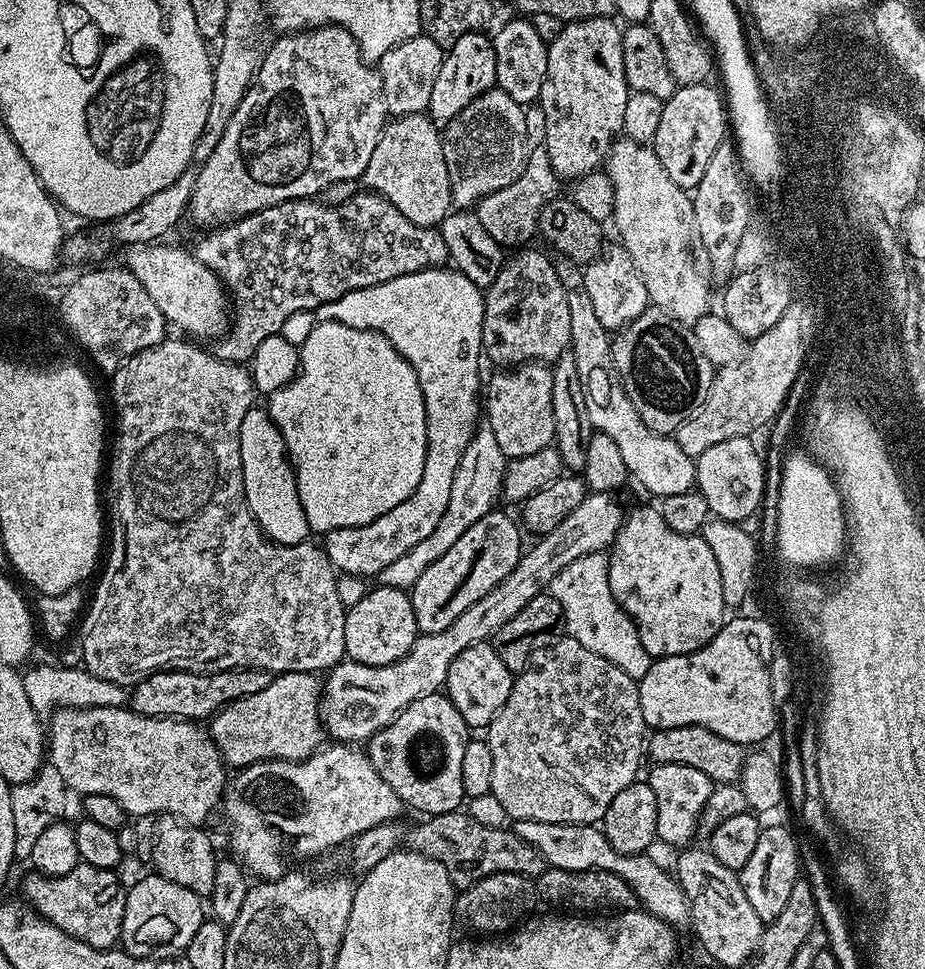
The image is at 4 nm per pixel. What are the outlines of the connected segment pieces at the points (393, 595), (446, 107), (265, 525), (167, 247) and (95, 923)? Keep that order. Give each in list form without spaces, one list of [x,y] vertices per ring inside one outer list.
[[[375,586],[347,609],[344,618],[344,651],[347,659],[366,666],[386,666],[398,662],[412,649],[418,629],[412,597],[402,588]]]
[[[484,32],[462,34],[462,38],[458,38],[458,42],[454,42],[454,46],[445,51],[438,78],[434,78],[427,115],[437,125],[449,124],[466,106],[470,106],[470,102],[474,102],[474,98],[489,92],[496,84],[495,62],[495,46]]]
[[[253,406],[243,418],[242,430],[239,431],[239,452],[242,454],[244,496],[260,528],[279,544],[305,543],[312,531],[298,496],[295,468],[288,459],[281,432],[265,409]]]
[[[169,242],[154,244],[129,244],[123,249],[123,267],[132,272],[138,282],[154,298],[154,306],[162,310],[165,321],[169,325],[177,324],[184,332],[190,332],[191,337],[225,335],[230,324],[230,297],[214,270],[200,261],[191,251],[175,248]]]
[[[79,863],[70,874],[45,876],[32,874],[24,884],[23,899],[44,919],[58,926],[66,934],[95,948],[112,950],[122,936],[122,918],[126,910],[126,888],[120,885],[115,871],[98,870]]]

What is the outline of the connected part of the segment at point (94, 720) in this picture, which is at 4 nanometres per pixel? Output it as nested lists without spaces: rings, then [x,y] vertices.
[[[117,706],[115,708],[62,708],[51,713],[50,720],[52,720],[52,728],[50,724],[50,737],[46,742],[46,752],[50,757],[50,764],[57,768],[58,773],[62,774],[62,780],[65,782],[66,788],[73,793],[75,791],[80,792],[79,794],[84,796],[89,796],[90,794],[110,794],[110,798],[114,798],[114,802],[118,802],[123,806],[125,813],[129,817],[139,818],[142,816],[167,814],[175,816],[177,821],[193,826],[203,825],[205,823],[203,820],[215,808],[217,811],[221,807],[224,790],[230,776],[229,773],[224,773],[226,771],[224,757],[220,755],[218,746],[212,741],[207,727],[175,716],[143,716],[133,712],[131,707],[128,706]]]

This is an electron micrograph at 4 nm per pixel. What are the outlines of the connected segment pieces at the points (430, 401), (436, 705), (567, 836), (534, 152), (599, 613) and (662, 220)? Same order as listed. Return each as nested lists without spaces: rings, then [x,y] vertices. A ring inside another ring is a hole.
[[[455,267],[424,268],[414,274],[406,274],[398,278],[390,278],[390,282],[382,282],[378,286],[366,286],[362,290],[354,290],[350,294],[342,294],[329,304],[315,309],[317,321],[336,320],[339,324],[355,328],[371,328],[381,332],[388,341],[414,366],[414,374],[418,374],[418,384],[422,386],[422,394],[426,402],[426,466],[422,470],[422,482],[406,498],[406,502],[398,502],[394,510],[382,514],[382,518],[374,518],[366,526],[354,526],[327,533],[323,537],[322,547],[330,558],[333,568],[344,576],[361,578],[379,577],[390,562],[394,562],[406,550],[418,546],[422,538],[427,538],[434,526],[442,522],[442,514],[446,514],[446,502],[450,502],[450,482],[454,482],[454,470],[458,470],[458,462],[462,462],[462,454],[466,454],[466,446],[470,446],[470,438],[478,427],[482,416],[482,376],[480,380],[480,360],[482,361],[482,314],[484,313],[484,292],[470,278],[457,272]]]
[[[435,692],[410,702],[390,726],[378,730],[378,734],[367,741],[366,755],[391,795],[393,792],[423,814],[441,816],[457,811],[465,803],[462,753],[469,739],[470,729],[462,714],[449,702],[447,695]]]
[[[517,820],[514,824],[514,830],[522,842],[530,842],[542,854],[545,865],[571,872],[581,872],[582,870],[606,870],[610,874],[618,874],[618,878],[625,880],[632,888],[632,893],[636,895],[637,901],[642,905],[643,911],[656,916],[659,920],[666,921],[673,926],[687,925],[690,920],[690,909],[688,900],[684,896],[684,891],[680,889],[680,883],[677,882],[675,875],[663,872],[654,861],[651,855],[641,854],[639,856],[623,856],[606,842],[603,831],[596,824],[555,824],[554,822],[534,822],[533,820]]]
[[[543,144],[533,145],[529,149],[527,164],[519,178],[509,186],[503,187],[502,190],[495,191],[494,194],[486,195],[477,201],[474,210],[476,217],[501,247],[523,247],[539,231],[537,222],[541,216],[542,207],[546,202],[555,200],[561,195],[560,184],[562,185],[561,177],[553,169],[549,152]]]
[[[607,551],[590,552],[570,562],[552,579],[550,595],[562,606],[567,635],[582,642],[586,650],[594,650],[606,662],[614,662],[618,670],[630,674],[637,682],[650,670],[654,657],[642,646],[635,622],[625,614],[610,590]]]
[[[617,139],[606,157],[606,171],[616,191],[616,207],[611,219],[616,222],[619,243],[630,254],[646,286],[649,301],[666,310],[666,314],[691,325],[710,312],[709,277],[702,268],[700,273],[699,266],[692,261],[696,226],[692,197],[662,170],[662,162],[658,162],[647,143],[624,139]]]

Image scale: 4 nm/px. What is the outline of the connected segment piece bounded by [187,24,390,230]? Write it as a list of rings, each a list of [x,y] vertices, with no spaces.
[[[325,24],[291,34],[284,34],[279,38],[281,40],[276,40],[272,45],[267,45],[266,51],[263,53],[263,59],[256,71],[255,79],[242,98],[238,110],[234,110],[234,118],[230,118],[230,126],[226,126],[226,134],[222,134],[222,142],[218,142],[214,154],[210,154],[210,158],[206,158],[206,162],[199,165],[196,172],[196,182],[188,203],[187,215],[190,220],[192,216],[194,223],[201,224],[201,229],[211,230],[217,226],[235,222],[242,216],[249,216],[270,206],[278,206],[287,200],[319,197],[321,195],[319,192],[323,188],[328,188],[331,184],[340,184],[343,180],[359,181],[366,170],[367,163],[373,157],[374,146],[378,145],[379,136],[390,120],[388,107],[386,106],[386,94],[382,91],[380,73],[369,61],[364,59],[364,56],[360,53],[358,42],[345,28],[338,24]]]

